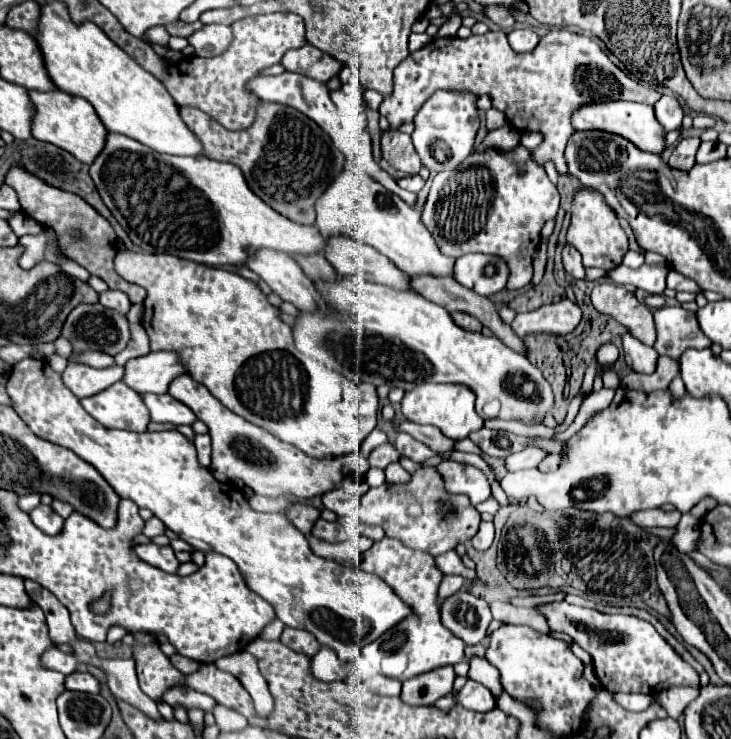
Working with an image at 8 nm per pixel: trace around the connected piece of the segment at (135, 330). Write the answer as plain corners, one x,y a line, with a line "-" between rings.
130,323
130,329
132,329
132,339
130,343
126,345
126,349
122,353
118,353
114,359
118,365
124,365
128,359
132,357
138,357
138,355
146,355
150,351
148,347
148,337
146,337
146,331
142,327
142,323

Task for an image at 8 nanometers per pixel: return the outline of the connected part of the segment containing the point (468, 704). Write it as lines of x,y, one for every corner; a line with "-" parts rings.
470,681
470,699
468,701
454,701
454,705
462,705
472,711
490,711
494,707
494,697
490,689
482,687
476,681

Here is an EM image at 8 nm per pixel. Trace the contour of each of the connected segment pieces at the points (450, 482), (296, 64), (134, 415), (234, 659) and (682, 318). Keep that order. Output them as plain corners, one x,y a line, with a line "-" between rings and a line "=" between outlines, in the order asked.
442,461
436,469
440,469
442,477
446,477
446,489
468,495
472,505
478,505
490,497
490,481
478,467
456,461
=
310,43
286,53
286,57
282,59
282,65
286,67
286,71
302,73
302,75
314,77
316,81
322,81
322,83
326,83
332,75
338,75
338,71
342,69
342,63
338,63
328,53
314,49
=
122,381
114,383
102,393
96,393
94,397
82,399
80,403
104,427
146,431
146,425
150,423
142,397
=
238,651
238,653
226,655
226,657
216,661
216,667
226,671
226,673
232,673
234,677
238,677
242,681
242,685
252,695
256,713
260,717
266,717
274,711
272,693
268,691
268,683
266,683
266,679
262,677
262,673
258,669
258,659
252,653
=
660,307
654,311
656,325
656,343
654,349
660,355
668,355
670,359
680,359
686,349
706,349
710,341
698,329
698,321
692,311
684,307

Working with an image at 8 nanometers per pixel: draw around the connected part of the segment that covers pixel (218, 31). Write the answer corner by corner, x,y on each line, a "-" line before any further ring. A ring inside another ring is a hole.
212,23
212,25
204,25
196,33
192,33
188,41
196,49
196,55
214,57
214,55
220,55
222,51
226,51
230,47
232,39
234,39
234,35
232,35
230,25

